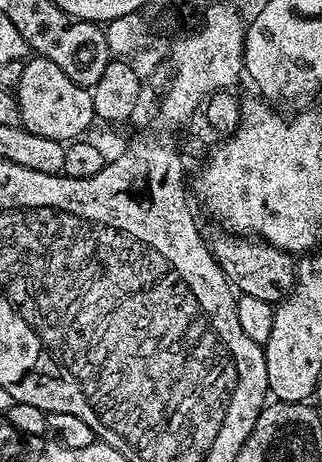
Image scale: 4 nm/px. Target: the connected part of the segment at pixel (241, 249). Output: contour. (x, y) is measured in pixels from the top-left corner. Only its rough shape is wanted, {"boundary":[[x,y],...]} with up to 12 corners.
{"boundary":[[224,229],[213,256],[240,294],[274,305],[297,263],[256,237]]}

